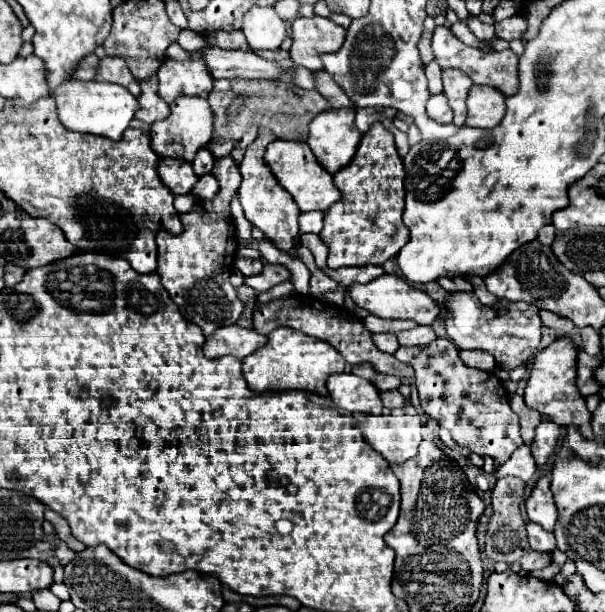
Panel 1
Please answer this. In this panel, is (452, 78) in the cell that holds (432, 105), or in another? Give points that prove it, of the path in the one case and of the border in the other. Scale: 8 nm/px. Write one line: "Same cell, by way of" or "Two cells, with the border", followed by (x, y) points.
Two cells, with the border (443, 93), (448, 98), (449, 106), (453, 109), (454, 112), (454, 120), (452, 121), (452, 123)

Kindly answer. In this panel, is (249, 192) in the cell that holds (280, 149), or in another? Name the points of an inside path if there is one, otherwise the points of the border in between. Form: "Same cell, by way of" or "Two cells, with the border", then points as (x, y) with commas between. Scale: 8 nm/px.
Two cells, with the border (277, 139), (267, 146), (264, 155), (265, 162), (268, 164), (271, 172), (273, 172), (277, 182), (289, 192), (293, 200)

